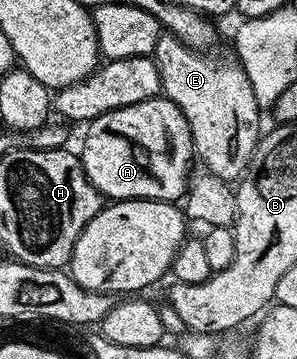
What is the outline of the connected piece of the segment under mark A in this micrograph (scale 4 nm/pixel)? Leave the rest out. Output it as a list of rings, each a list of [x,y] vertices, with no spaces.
[[[157,97],[147,99],[138,105],[126,105],[110,113],[102,113],[87,124],[84,135],[84,148],[79,148],[80,163],[86,177],[100,191],[101,196],[112,201],[121,199],[157,199],[163,203],[176,203],[183,200],[190,176],[193,174],[194,152],[190,125],[174,101]]]

